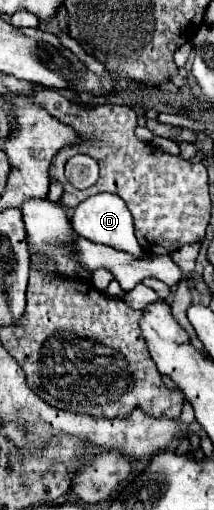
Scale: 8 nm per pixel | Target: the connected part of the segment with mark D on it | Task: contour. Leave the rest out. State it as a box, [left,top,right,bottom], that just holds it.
[70,194,144,258]

